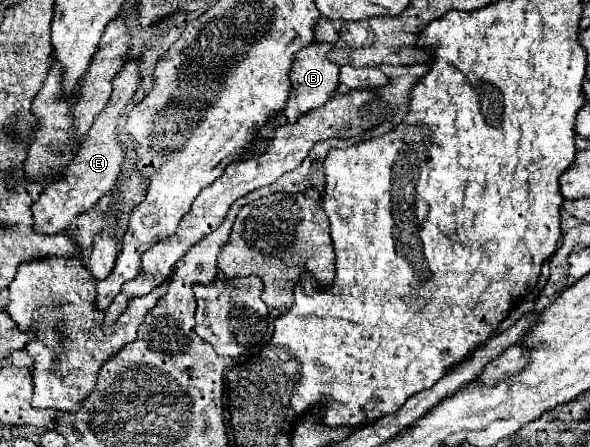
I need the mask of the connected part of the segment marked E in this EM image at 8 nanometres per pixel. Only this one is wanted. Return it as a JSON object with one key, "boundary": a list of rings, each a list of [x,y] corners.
{"boundary":[[[129,57],[129,61],[123,65],[123,69],[113,79],[113,95],[105,109],[95,117],[93,127],[89,129],[89,137],[81,145],[77,159],[69,165],[69,173],[63,181],[55,181],[43,189],[39,199],[33,203],[33,219],[35,219],[35,231],[39,233],[59,233],[67,231],[71,221],[91,209],[105,193],[111,191],[115,185],[121,165],[125,161],[125,145],[117,137],[117,125],[121,111],[135,99],[135,93],[141,89],[141,75],[139,75],[139,59]]]}

